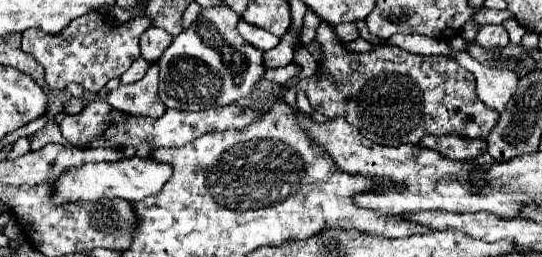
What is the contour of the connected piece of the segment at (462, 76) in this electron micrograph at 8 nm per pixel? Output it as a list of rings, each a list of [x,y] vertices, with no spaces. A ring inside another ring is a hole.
[[[322,22],[317,29],[315,41],[321,44],[323,60],[313,76],[299,82],[299,90],[307,94],[313,110],[321,112],[327,118],[345,118],[375,144],[417,144],[427,134],[441,136],[449,132],[457,132],[465,138],[487,138],[487,134],[493,130],[493,124],[497,124],[499,114],[477,98],[473,74],[447,56],[411,54],[393,44],[379,46],[367,54],[351,52],[343,48],[343,42],[335,36],[333,26],[327,22]]]

